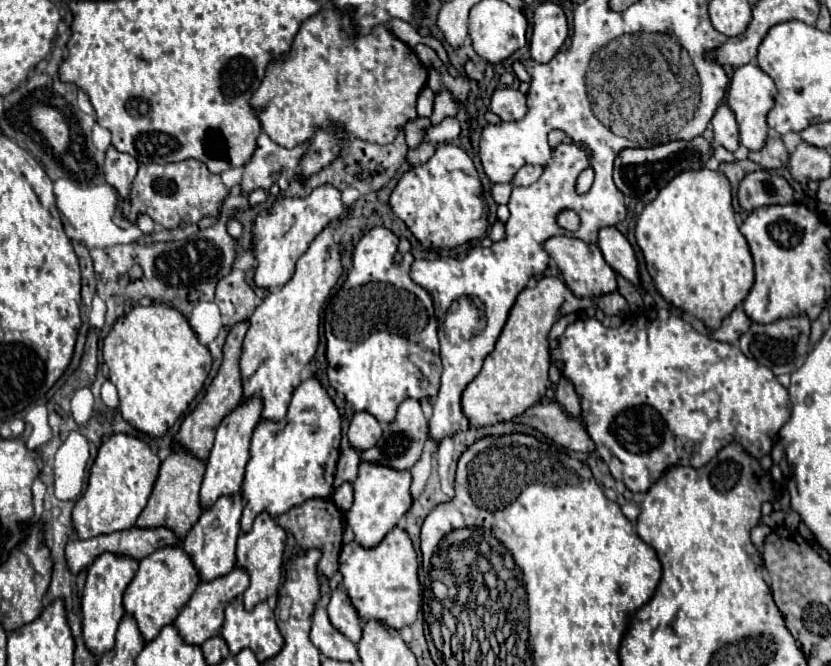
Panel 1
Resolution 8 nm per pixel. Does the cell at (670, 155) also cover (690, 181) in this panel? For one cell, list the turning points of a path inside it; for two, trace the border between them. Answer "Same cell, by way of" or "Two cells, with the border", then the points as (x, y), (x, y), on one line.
Two cells, with the border (647, 204), (653, 202), (660, 193), (660, 190), (665, 188), (670, 180), (675, 179), (682, 172), (700, 171), (706, 167)

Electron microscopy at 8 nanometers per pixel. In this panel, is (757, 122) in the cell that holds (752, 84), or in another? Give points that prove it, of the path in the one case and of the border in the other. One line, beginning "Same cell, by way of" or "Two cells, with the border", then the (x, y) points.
Same cell, by way of (754, 105)

